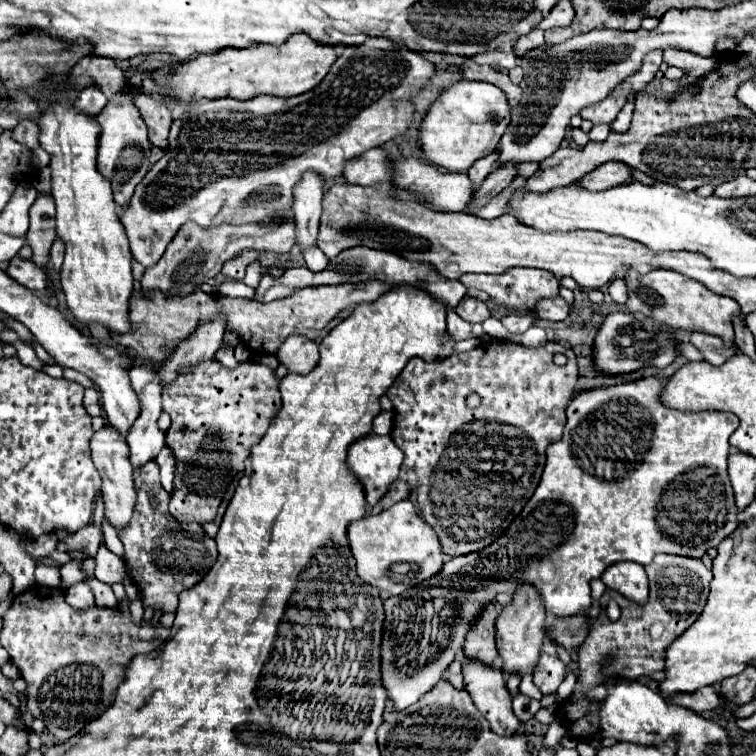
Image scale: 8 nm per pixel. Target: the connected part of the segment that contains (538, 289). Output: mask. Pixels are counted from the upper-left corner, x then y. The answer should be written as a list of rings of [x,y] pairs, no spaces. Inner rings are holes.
[[[511,268],[511,272],[507,274],[467,274],[459,278],[467,288],[479,288],[483,292],[489,294],[489,298],[505,308],[511,308],[515,312],[531,312],[535,310],[537,302],[543,298],[555,298],[559,296],[559,280],[551,274],[551,272],[539,272],[535,268]],[[505,280],[505,282],[501,282]],[[509,284],[509,286],[507,286]]]

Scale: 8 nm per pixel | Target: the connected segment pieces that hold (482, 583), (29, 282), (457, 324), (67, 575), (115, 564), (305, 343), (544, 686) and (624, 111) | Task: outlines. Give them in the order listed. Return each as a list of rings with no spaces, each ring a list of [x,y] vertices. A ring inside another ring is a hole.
[[[641,378],[641,380],[625,382],[625,384],[589,388],[589,390],[577,392],[565,410],[567,424],[565,424],[563,438],[559,442],[553,442],[547,446],[547,462],[545,462],[543,476],[541,476],[541,482],[539,482],[535,494],[525,504],[525,508],[521,510],[517,520],[511,522],[511,526],[503,532],[503,536],[499,536],[493,544],[489,544],[487,548],[483,548],[479,552],[471,552],[465,556],[453,556],[451,560],[447,560],[443,564],[441,572],[437,572],[435,576],[423,580],[421,584],[409,588],[407,592],[403,592],[399,596],[391,596],[383,602],[385,620],[383,620],[383,638],[381,638],[381,678],[383,678],[383,688],[387,692],[387,698],[393,702],[393,706],[397,710],[405,710],[411,704],[415,704],[425,692],[429,692],[443,678],[449,664],[457,658],[457,654],[463,652],[465,636],[473,628],[475,620],[479,620],[483,608],[489,606],[491,602],[495,602],[497,610],[501,610],[501,604],[497,602],[497,594],[501,594],[501,592],[513,594],[519,586],[531,584],[539,592],[543,606],[549,614],[553,614],[557,618],[575,616],[579,612],[589,610],[589,606],[591,606],[589,582],[593,578],[599,578],[607,566],[621,562],[621,560],[631,560],[631,562],[647,566],[653,562],[655,554],[659,554],[659,552],[687,556],[687,558],[703,558],[709,548],[717,548],[727,536],[731,536],[735,532],[735,528],[739,526],[739,522],[737,522],[739,510],[735,506],[735,494],[733,494],[733,488],[731,488],[729,476],[727,476],[727,454],[729,454],[729,436],[737,430],[739,420],[731,412],[711,410],[711,414],[693,414],[693,412],[671,410],[659,402],[661,386],[663,384],[657,378]]]
[[[15,256],[15,258],[11,258],[5,272],[19,284],[23,284],[31,290],[41,290],[43,294],[47,294],[45,292],[45,272],[39,266],[35,266],[31,260],[23,260],[23,258]]]
[[[453,308],[447,310],[447,332],[449,332],[449,336],[451,336],[453,340],[457,340],[457,342],[459,342],[459,340],[467,340],[467,338],[479,338],[481,342],[497,340],[497,338],[485,334],[483,328],[481,328],[481,324],[469,324],[469,322],[465,322],[461,316],[455,314]]]
[[[77,562],[63,564],[63,568],[61,568],[61,580],[63,580],[63,584],[65,584],[67,588],[73,586],[73,584],[77,584],[77,582],[81,582],[83,578],[85,578],[85,574],[81,572],[81,568],[79,568]]]
[[[101,542],[95,560],[97,560],[97,568],[95,568],[97,580],[101,580],[109,586],[125,580],[125,560],[115,556],[111,550],[107,550],[105,542]]]
[[[289,336],[281,344],[277,358],[289,374],[309,374],[317,366],[319,346],[309,342],[305,336]]]
[[[541,654],[537,670],[533,672],[533,682],[543,694],[555,694],[565,678],[565,664],[557,656]]]
[[[627,102],[627,104],[621,108],[621,112],[617,114],[615,122],[611,124],[611,130],[615,130],[615,132],[625,132],[625,130],[629,130],[631,112],[633,112],[633,102]]]

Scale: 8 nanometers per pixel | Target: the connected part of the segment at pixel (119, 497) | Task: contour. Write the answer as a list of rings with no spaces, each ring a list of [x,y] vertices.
[[[105,426],[103,430],[95,432],[91,438],[91,456],[93,456],[93,464],[97,466],[103,478],[101,498],[105,506],[105,518],[117,532],[121,532],[131,522],[135,500],[137,500],[133,488],[133,468],[129,464],[129,448],[125,440],[119,440],[119,436],[115,436],[115,430],[111,426]]]

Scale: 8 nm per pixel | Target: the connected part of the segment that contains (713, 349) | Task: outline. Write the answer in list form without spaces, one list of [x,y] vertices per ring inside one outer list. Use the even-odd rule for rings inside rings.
[[[695,334],[695,348],[703,354],[703,358],[713,364],[719,366],[723,364],[729,356],[733,356],[737,352],[737,346],[733,348],[725,348],[723,342],[717,336],[707,336],[707,334]]]

